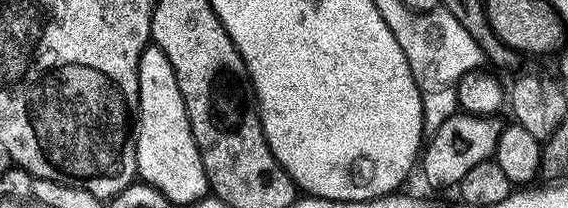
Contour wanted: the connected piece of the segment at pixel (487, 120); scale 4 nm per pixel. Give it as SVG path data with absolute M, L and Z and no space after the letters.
M457 115L448 119L440 131L429 138L420 161L420 169L426 172L427 183L438 189L446 189L449 185L461 186L462 180L468 175L468 171L472 171L472 167L480 167L480 163L491 160L497 154L504 128L503 122L498 121L500 120L493 116L469 115Z

